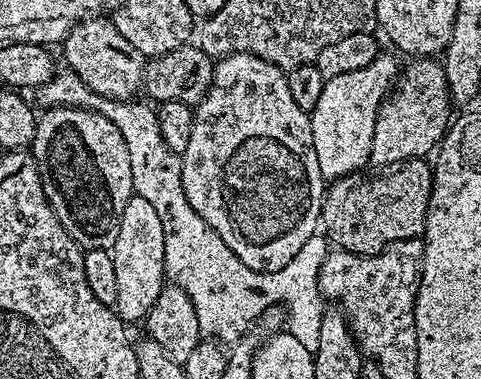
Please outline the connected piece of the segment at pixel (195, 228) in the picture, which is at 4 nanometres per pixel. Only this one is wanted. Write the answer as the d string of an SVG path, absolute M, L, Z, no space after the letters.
M57 71L49 81L42 83L40 89L35 90L34 97L37 101L35 104L41 110L60 106L78 107L100 113L106 119L110 119L114 127L122 133L122 139L126 139L126 151L130 151L130 175L135 196L146 199L146 203L151 203L158 214L159 222L162 223L165 278L190 297L190 303L194 303L194 311L198 315L198 327L205 338L215 339L231 347L251 330L248 329L251 325L259 322L266 310L283 306L285 304L283 301L288 301L287 332L291 333L294 339L298 339L298 343L302 343L306 351L315 355L318 351L318 338L322 336L322 315L326 308L325 298L321 297L318 287L318 275L326 255L330 252L327 236L313 235L310 239L306 239L306 243L302 243L302 251L298 251L298 255L294 255L294 259L286 263L286 267L273 273L256 273L250 267L246 267L246 263L242 263L238 255L234 255L234 251L230 251L230 247L222 243L222 239L208 226L206 219L202 219L202 215L198 215L194 207L190 207L182 187L181 154L170 151L170 147L166 147L162 133L158 131L156 109L151 104L139 105L139 100L136 99L115 101L106 95L98 95L98 91L90 91L90 87L86 87L86 83L82 83L82 79L78 79L78 75L74 75L71 71Z

